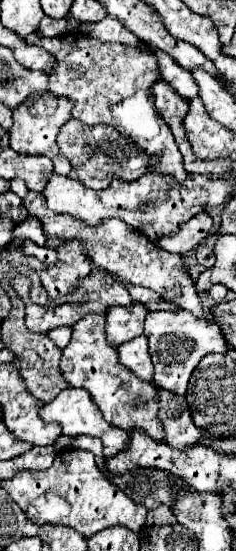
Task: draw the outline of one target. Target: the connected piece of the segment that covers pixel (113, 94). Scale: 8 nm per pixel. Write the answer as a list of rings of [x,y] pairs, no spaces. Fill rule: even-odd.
[[[35,31],[25,37],[25,43],[43,47],[55,57],[51,71],[51,93],[65,95],[73,101],[73,119],[79,119],[85,125],[113,125],[119,129],[119,133],[131,137],[139,149],[151,157],[149,171],[167,171],[179,181],[189,177],[183,169],[183,157],[173,133],[155,109],[151,87],[161,79],[161,75],[157,57],[149,49],[127,47],[123,43],[101,43],[99,39],[89,39],[79,31],[67,31],[51,39]]]

